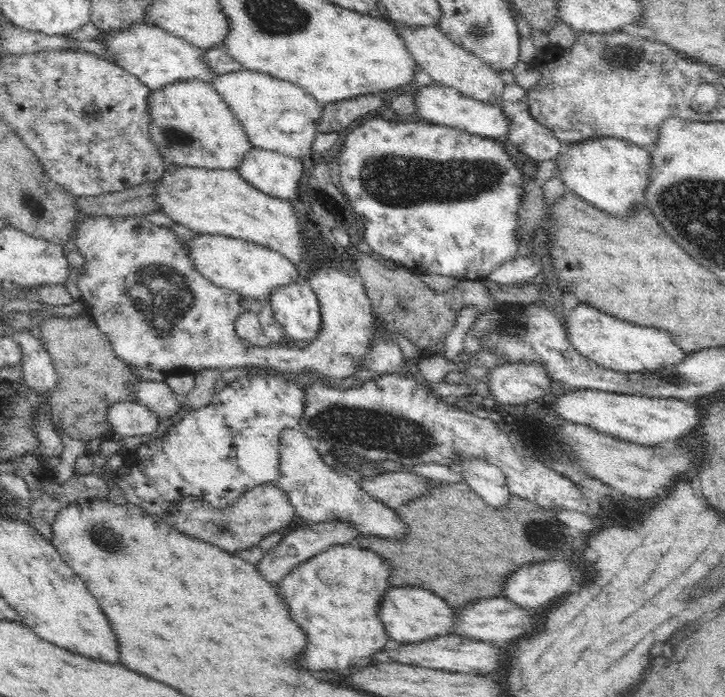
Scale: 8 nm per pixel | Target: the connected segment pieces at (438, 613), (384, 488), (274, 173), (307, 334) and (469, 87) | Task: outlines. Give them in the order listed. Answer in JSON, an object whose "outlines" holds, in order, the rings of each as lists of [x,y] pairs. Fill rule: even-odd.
{"outlines":[[[[390,586],[381,596],[377,615],[388,636],[401,643],[417,643],[424,639],[455,633],[455,608],[436,596],[436,592],[420,586]]],[[[384,472],[374,476],[362,476],[360,484],[364,492],[370,492],[380,504],[390,508],[398,508],[412,498],[418,498],[429,489],[429,484],[434,480],[414,474],[413,472]]],[[[254,147],[236,169],[248,185],[260,192],[292,202],[298,200],[298,180],[304,170],[300,158]]],[[[307,281],[279,286],[268,301],[290,340],[312,342],[318,336],[322,324],[319,300]]],[[[393,23],[393,27],[396,29],[396,33],[402,37],[406,49],[417,62],[417,66],[428,72],[436,83],[451,86],[462,94],[485,103],[494,103],[495,98],[505,89],[505,83],[500,79],[498,72],[488,67],[482,59],[450,41],[436,25],[418,28],[402,23]]]]}

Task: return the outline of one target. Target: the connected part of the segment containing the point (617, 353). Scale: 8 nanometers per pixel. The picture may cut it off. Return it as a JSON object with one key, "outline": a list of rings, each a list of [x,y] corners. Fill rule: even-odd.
{"outline":[[[579,303],[576,308],[566,312],[564,316],[565,331],[571,345],[582,356],[610,370],[646,372],[663,366],[674,366],[683,361],[686,356],[685,352],[674,344],[672,337],[666,331],[616,318],[586,303]]]}

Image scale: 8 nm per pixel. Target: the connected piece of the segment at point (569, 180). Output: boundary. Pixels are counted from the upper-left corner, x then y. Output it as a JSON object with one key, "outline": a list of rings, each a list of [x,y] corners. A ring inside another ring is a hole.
{"outline":[[[594,137],[570,143],[568,150],[556,158],[558,177],[576,195],[596,208],[617,217],[631,215],[634,205],[645,202],[645,192],[650,184],[651,156],[649,149],[619,138]]]}

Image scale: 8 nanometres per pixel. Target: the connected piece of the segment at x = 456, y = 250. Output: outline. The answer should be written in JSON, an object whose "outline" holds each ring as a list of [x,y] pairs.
{"outline":[[[373,117],[362,120],[360,124],[352,127],[351,132],[345,136],[339,155],[339,173],[342,191],[348,199],[349,206],[354,209],[355,215],[363,224],[363,240],[370,246],[375,256],[389,264],[398,264],[410,272],[420,274],[441,274],[466,280],[484,280],[500,264],[515,259],[518,256],[520,235],[518,230],[518,207],[523,195],[523,184],[526,176],[518,169],[514,157],[504,148],[505,141],[494,141],[490,137],[481,137],[466,131],[440,124],[410,121],[388,121],[382,117]]]}

